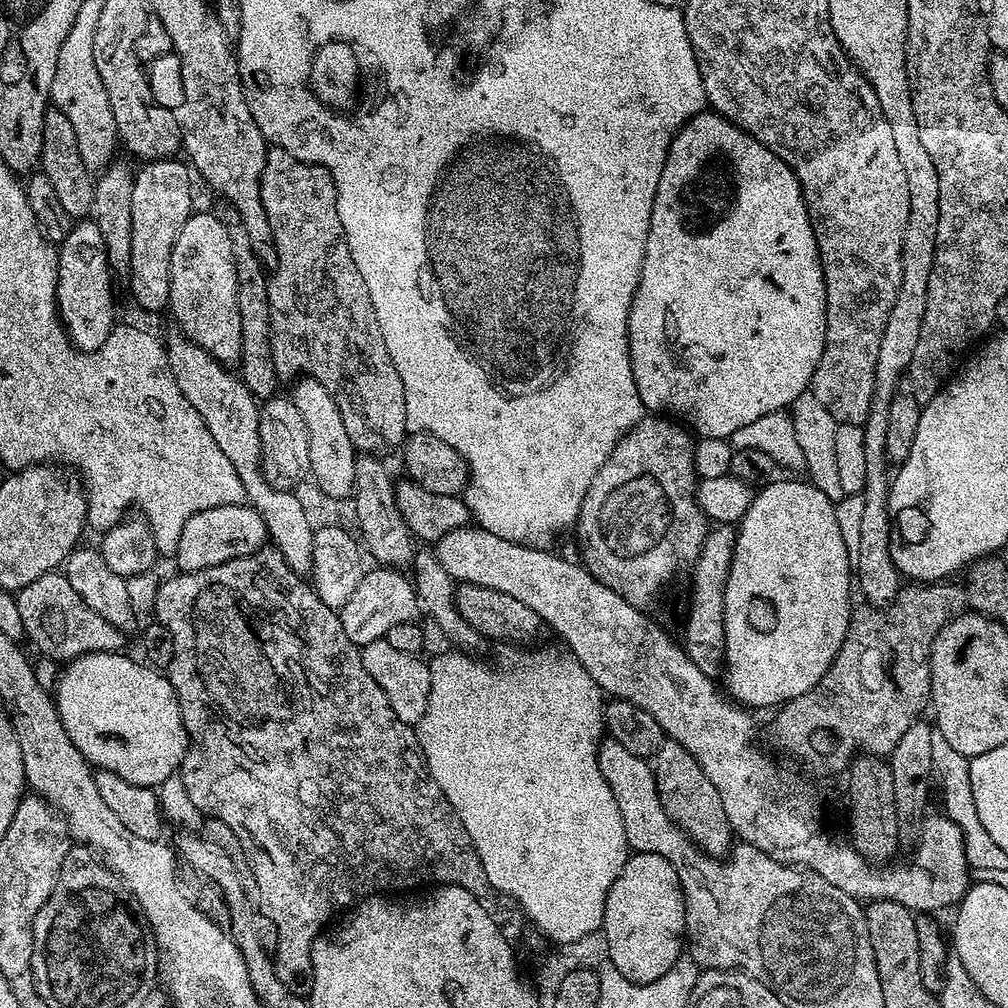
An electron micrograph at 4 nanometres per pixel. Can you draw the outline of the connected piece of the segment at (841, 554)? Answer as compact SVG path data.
M781 478L773 484L765 484L753 495L746 514L736 528L736 545L730 562L730 574L724 591L724 660L726 672L728 668L728 688L726 692L733 701L747 706L749 709L772 708L787 704L788 701L806 694L826 674L826 670L834 662L842 642L846 638L848 623L852 617L853 601L848 601L848 591L854 588L854 564L846 550L846 542L842 542L842 533L838 530L836 505L822 490L818 490L807 479L787 480Z

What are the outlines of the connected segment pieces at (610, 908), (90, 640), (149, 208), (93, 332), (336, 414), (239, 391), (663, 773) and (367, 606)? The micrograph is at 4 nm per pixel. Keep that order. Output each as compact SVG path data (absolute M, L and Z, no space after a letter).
M632 852L626 866L614 878L614 886L606 894L602 937L608 943L607 959L612 962L623 978L632 983L654 983L666 974L677 959L682 956L686 944L684 934L684 895L678 882L678 874L674 874L674 866L662 858L662 854L653 852Z
M59 571L42 574L42 578L34 578L30 586L19 589L15 593L18 602L18 615L22 617L24 636L32 639L32 644L44 656L52 660L67 662L76 656L91 652L118 652L125 646L125 633L119 628L110 626L106 618L94 614L82 598L70 586Z
M180 158L149 160L141 172L135 173L130 198L130 262L132 296L140 308L148 312L165 311L170 298L170 254L178 238L178 230L194 211L192 205L193 173Z
M91 219L73 223L70 234L58 246L58 282L56 306L60 322L69 340L82 352L98 350L112 332L116 312L112 309L112 280L114 273L108 267L106 250L102 242L102 230Z
M304 376L291 385L290 398L294 406L302 414L308 427L310 442L310 458L306 465L310 476L316 479L316 484L328 496L353 495L354 466L356 465L356 447L350 442L350 434L346 434L346 422L342 422L342 414L336 405L336 399L313 376Z
M175 334L169 340L166 340L166 351L168 353L168 369L172 372L176 385L198 410L202 422L206 422L206 430L210 430L210 436L214 442L218 442L218 448L226 458L230 458L230 466L234 466L234 474L244 487L244 499L251 507L256 509L256 513L266 522L268 539L274 545L276 551L282 554L282 558L293 568L294 571L301 574L311 573L312 570L312 534L314 524L308 521L308 512L304 509L304 504L295 496L295 491L286 488L275 488L267 478L264 477L264 471L260 465L260 435L258 426L260 425L260 404L257 397L253 396L251 390L244 385L243 380L231 367L225 366L219 360L215 360L208 351L202 346L198 346L193 340L189 340L183 334Z
M665 739L656 751L654 771L656 789L668 817L707 856L727 857L734 847L734 833L730 826L730 818L726 818L726 810L722 807L722 798L718 798L718 790L714 790L714 782L706 778L694 754L690 754L690 750L686 750L686 746L682 746L678 741Z
M372 566L354 589L354 594L339 608L342 630L346 630L346 638L357 646L363 646L387 637L388 631L399 624L411 624L417 619L416 611L422 605L416 595L413 581L404 577L403 571L387 566Z

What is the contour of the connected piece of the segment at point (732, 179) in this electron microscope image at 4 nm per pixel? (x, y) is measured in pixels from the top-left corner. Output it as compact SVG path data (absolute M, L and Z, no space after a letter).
M705 110L694 118L683 121L680 133L672 138L670 150L664 153L662 174L656 177L654 206L648 214L648 237L646 246L642 249L640 277L628 319L630 362L634 370L634 382L638 386L638 394L645 409L652 414L667 414L669 417L679 418L690 426L697 437L727 441L735 437L736 433L743 432L757 418L787 409L799 396L809 391L825 342L826 282L808 204L804 200L794 170L786 166L786 162L782 162L778 154L762 146L762 142L755 140L736 124L731 124L719 112Z

